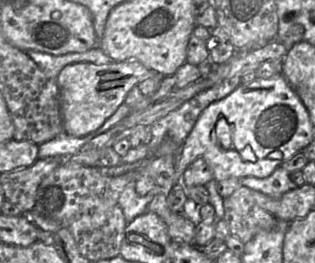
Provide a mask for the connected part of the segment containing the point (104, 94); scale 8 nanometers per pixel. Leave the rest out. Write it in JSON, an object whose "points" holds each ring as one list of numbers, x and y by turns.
{"points":[[112,61,101,65,78,62,66,65,56,79,64,131,74,137,96,131,115,113,134,86,154,75,157,73,138,61]]}

